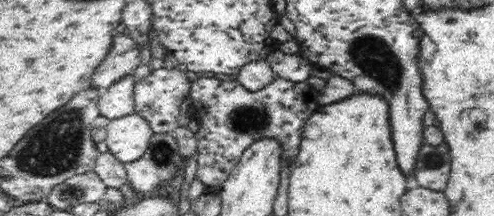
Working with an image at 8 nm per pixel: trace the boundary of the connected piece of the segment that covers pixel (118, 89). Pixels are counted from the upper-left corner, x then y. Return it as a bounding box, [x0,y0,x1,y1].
[98,75,135,120]

